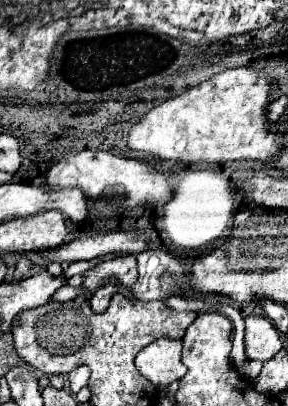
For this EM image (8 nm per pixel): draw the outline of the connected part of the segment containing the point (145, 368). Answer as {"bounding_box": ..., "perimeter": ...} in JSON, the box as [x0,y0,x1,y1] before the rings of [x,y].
{"bounding_box":[136,338,187,388],"perimeter":[[[160,338],[136,356],[136,368],[140,370],[140,374],[150,378],[157,388],[166,387],[187,373],[186,366],[180,360],[180,354],[180,340]]]}

